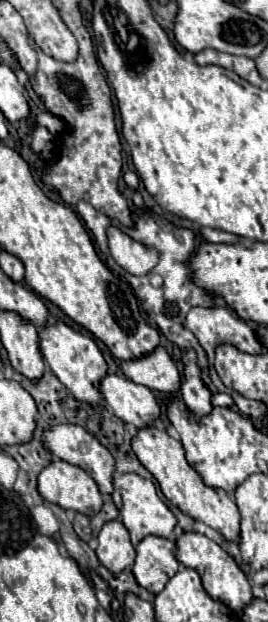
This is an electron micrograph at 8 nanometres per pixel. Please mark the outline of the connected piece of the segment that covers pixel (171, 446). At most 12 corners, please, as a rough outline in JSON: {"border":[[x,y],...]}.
{"border":[[158,428],[132,438],[138,460],[186,516],[238,544],[240,514],[206,488]]}

